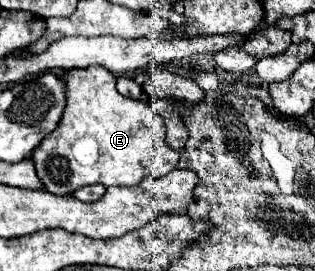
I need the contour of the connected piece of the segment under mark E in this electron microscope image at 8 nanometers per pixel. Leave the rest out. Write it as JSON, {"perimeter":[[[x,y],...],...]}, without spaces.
{"perimeter":[[[102,66],[78,68],[64,74],[68,84],[66,92],[66,112],[54,132],[42,140],[42,144],[32,152],[36,172],[44,182],[44,188],[56,196],[72,194],[74,190],[88,184],[104,186],[134,186],[146,176],[166,176],[176,168],[178,152],[166,144],[166,126],[162,116],[150,106],[150,102],[132,100],[122,96],[114,86],[114,74]]]}

